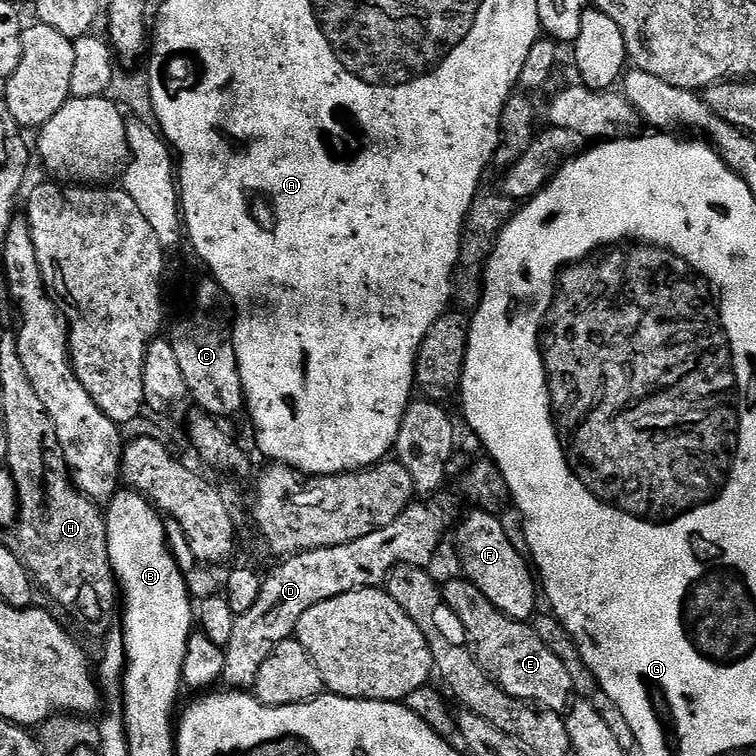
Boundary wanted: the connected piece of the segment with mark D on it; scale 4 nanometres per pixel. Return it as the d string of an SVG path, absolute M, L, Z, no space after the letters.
M413 502L390 526L376 528L374 534L366 534L366 538L333 548L299 552L277 563L280 565L263 577L258 602L236 616L230 642L223 648L226 654L223 683L232 690L255 689L262 662L274 654L280 643L295 637L298 618L302 618L310 606L338 598L338 594L379 588L400 564L427 569L451 524L452 512L446 505Z

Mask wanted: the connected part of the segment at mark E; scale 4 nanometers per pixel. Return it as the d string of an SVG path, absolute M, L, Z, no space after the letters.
M467 578L443 585L444 607L458 618L472 654L490 679L506 694L539 707L563 713L573 703L574 689L562 658L538 638L531 623L515 620L494 606L478 586Z

